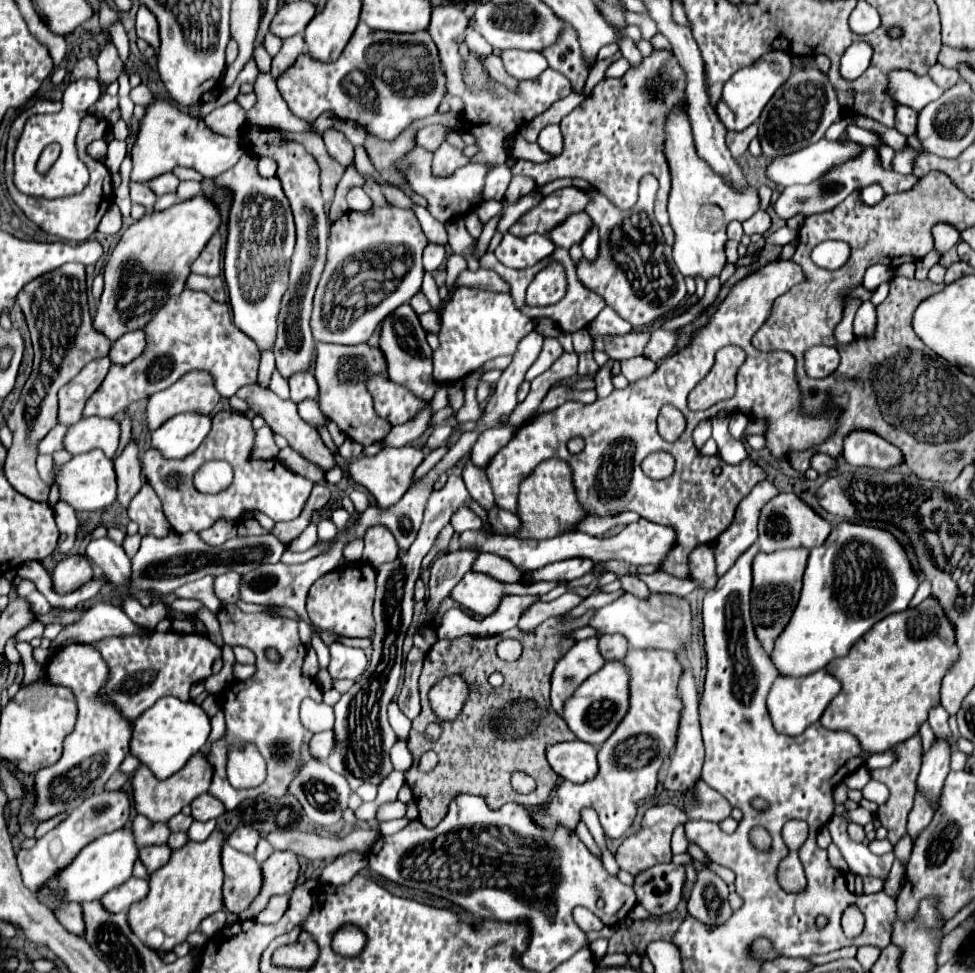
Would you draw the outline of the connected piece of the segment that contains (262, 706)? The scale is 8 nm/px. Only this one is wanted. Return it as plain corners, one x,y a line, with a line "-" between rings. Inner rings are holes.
222,602
220,610
216,612
216,618
220,622
220,634
224,638
224,644
230,648
246,646
256,654
256,674
250,678
250,682
232,682
226,686
222,694
224,714
226,714
226,736
212,744
208,760
214,766
214,778
210,784
210,794
224,802
226,810
234,810
244,798
252,798
258,794
268,794
282,798
288,794
288,786
292,782
292,774
298,774
302,766
312,758
308,752
310,738
314,736
310,730
306,730
300,722
300,702
302,698
312,698
316,702
322,702
322,692
318,684
310,678
302,676
302,662
306,656
306,646
298,638
298,622
290,618
270,618
264,614
246,614
234,604
-
266,648
276,648
282,656
282,662
270,664
264,656
-
256,744
260,754
266,760
266,780
258,788
252,790
232,790
228,778
226,778
226,758
230,746
246,746

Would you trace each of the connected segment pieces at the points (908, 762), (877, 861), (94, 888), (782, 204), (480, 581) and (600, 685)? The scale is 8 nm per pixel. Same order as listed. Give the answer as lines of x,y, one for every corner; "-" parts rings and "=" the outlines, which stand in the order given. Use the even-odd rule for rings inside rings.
912,736
908,738
906,742
898,744
896,748
896,762
888,768
880,768
880,770
870,770
870,776
882,784
888,786
890,790
890,798
886,804
882,804
876,812
880,824
888,830
888,840
890,844
894,846
904,834
906,834
906,820
908,820
908,814
912,810
912,804
914,804
914,796
916,796
916,776
920,772
920,762
922,762
922,744
920,744
920,736
=
834,816
826,826
832,834
834,844
840,848
840,852
846,858
852,872
856,872
858,876
874,876
874,878
880,878
884,882
888,880
890,868
895,861
892,852
888,852
884,856
876,856
870,850
866,850
864,844
852,842
846,834
846,820
842,820
838,816
=
130,826
120,828
108,836
98,838
96,842
90,842
72,862
72,866
68,866
66,870
60,872
60,876
48,884
48,888
40,894
40,902
44,902
46,906
54,908
56,898
52,890
62,888
64,900
72,900
72,902
84,902
84,900
96,900
102,898
108,890
124,884
130,876
132,876
132,868
134,862
138,860
138,846
134,840
134,832
=
866,148
864,154
860,158
856,158
856,162
850,162
848,166
838,166
836,170
832,170
832,174
826,174
814,186
792,186
792,188
786,188
782,192
782,200
776,202
776,206
770,206
770,208
780,218
790,218
794,214
810,216
810,214
818,214
818,212
828,212
828,210
836,208
844,198
848,198
854,190
862,190
862,188
872,186
872,184
880,184
882,190
884,190
884,194
894,194
894,192
910,190
916,184
916,176
914,174
902,176
902,174
896,174
892,170
882,168
880,154
874,148
-
798,198
808,198
808,202
806,204
798,204
=
470,570
452,590
452,598
466,610
488,616
496,610
498,600
506,594
546,594
556,586
555,582
538,582
534,586
524,586
524,584
510,584
510,582
500,582
488,574
474,572
=
610,660
604,664
602,670
592,674
592,678
588,678
588,682
580,686
580,690
576,690
572,700
566,702
562,718
566,720
570,730
578,734
576,738
590,742
594,746
602,746
602,742
610,738
610,734
628,714
628,706
630,706
630,672
624,666
624,662

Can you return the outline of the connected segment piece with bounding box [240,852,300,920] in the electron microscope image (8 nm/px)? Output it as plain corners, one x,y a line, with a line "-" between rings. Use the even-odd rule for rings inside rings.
274,852
264,864
264,890
256,898
256,902
240,914
240,920
252,920
264,910
272,896
288,894
296,888
300,876
300,862
294,852

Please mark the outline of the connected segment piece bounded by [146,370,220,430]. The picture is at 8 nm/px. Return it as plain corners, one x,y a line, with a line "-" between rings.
192,370
184,374
170,388
152,394
148,400
148,428
156,430
168,418
182,412
210,414
220,402
220,394
214,388
214,380
204,370

